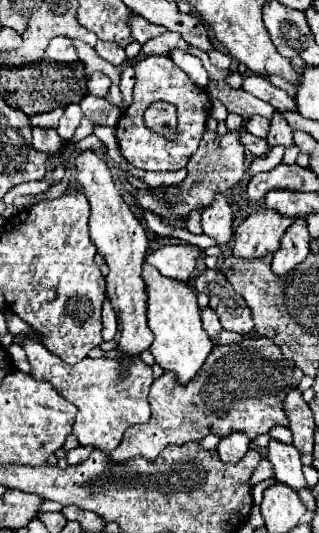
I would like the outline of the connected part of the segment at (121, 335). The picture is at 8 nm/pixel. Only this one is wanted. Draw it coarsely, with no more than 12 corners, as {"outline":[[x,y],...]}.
{"outline":[[93,151],[77,157],[91,239],[109,267],[117,351],[153,339],[141,277],[149,241]]}

